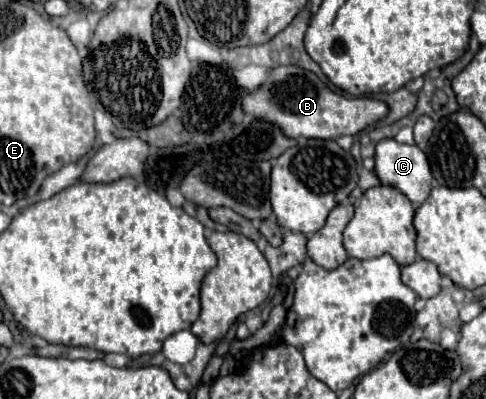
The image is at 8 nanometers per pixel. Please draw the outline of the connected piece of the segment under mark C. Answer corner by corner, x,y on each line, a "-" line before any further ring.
384,139
376,145
376,175
380,183
400,189
414,205
422,205
432,189
432,171
424,151
416,145
404,145
396,139

